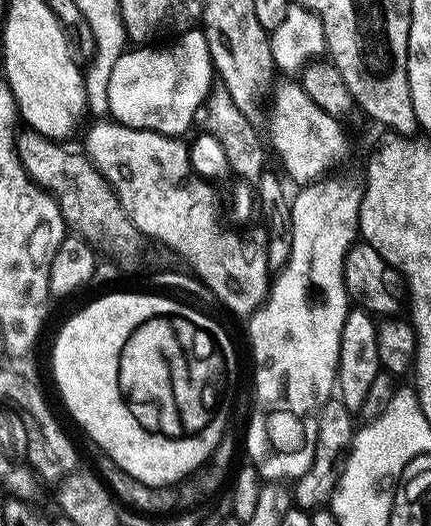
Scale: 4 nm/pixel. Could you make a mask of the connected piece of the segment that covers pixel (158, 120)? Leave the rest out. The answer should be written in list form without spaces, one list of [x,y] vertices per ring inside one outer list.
[[[201,29],[186,31],[166,45],[139,45],[124,50],[107,78],[110,118],[133,129],[186,136],[186,131],[192,130],[197,107],[206,104],[213,90],[215,78],[209,41],[205,41]]]

